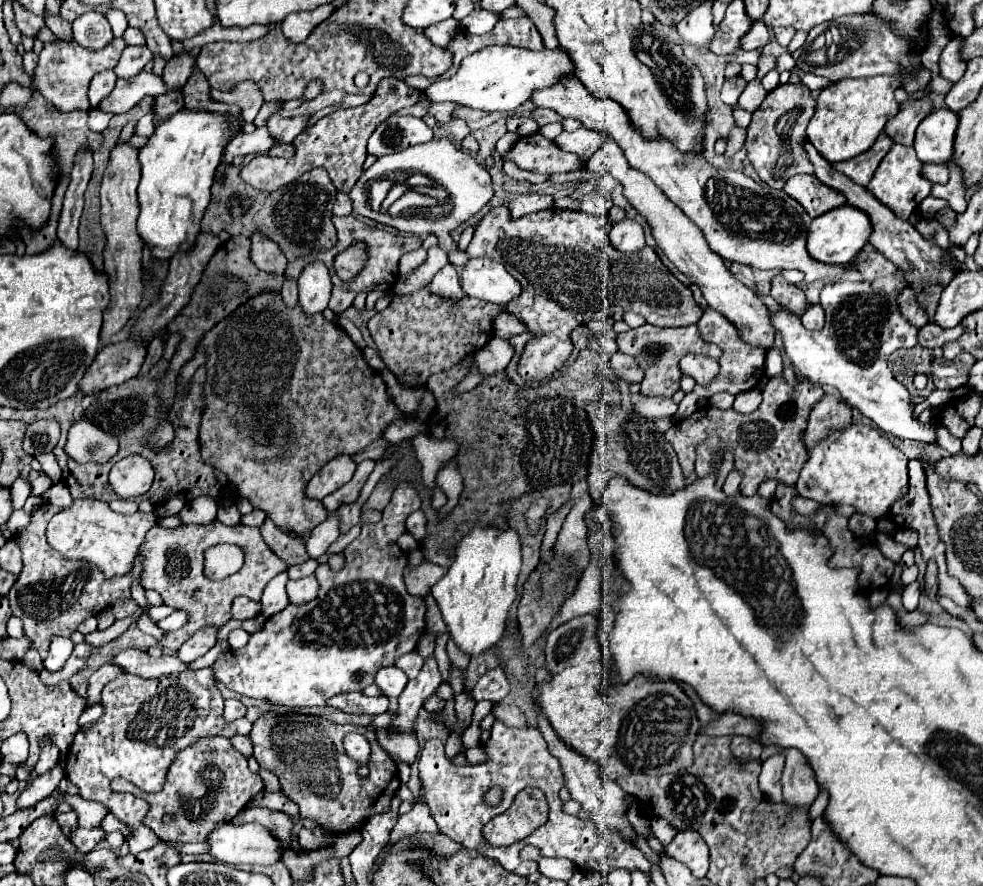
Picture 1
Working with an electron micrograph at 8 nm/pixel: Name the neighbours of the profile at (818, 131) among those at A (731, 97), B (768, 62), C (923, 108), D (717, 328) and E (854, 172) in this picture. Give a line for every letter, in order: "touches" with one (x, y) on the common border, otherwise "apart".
A: apart
B: apart
C: touches (891, 117)
D: apart
E: touches (860, 154)

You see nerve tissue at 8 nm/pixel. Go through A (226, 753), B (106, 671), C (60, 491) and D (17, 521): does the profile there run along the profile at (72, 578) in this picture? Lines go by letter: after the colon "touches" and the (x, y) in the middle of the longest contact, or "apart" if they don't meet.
A: apart
B: apart
C: touches (52, 505)
D: touches (24, 527)

